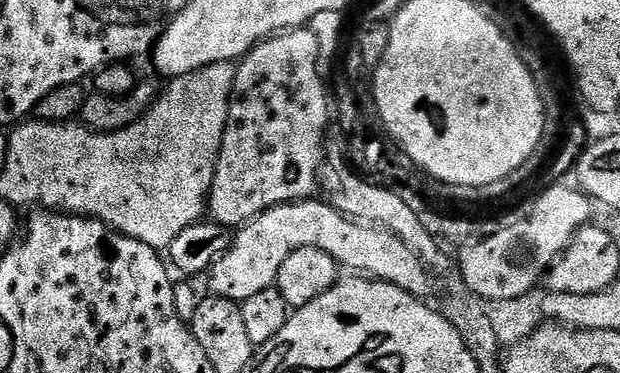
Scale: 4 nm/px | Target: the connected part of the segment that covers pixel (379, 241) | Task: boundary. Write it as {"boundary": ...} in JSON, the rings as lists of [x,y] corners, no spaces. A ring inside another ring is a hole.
{"boundary":[[[319,199],[294,200],[291,204],[270,208],[250,224],[238,229],[229,251],[209,269],[206,279],[211,287],[210,295],[242,302],[261,294],[261,290],[276,287],[281,266],[285,266],[289,254],[302,248],[321,250],[329,254],[340,269],[352,268],[352,273],[372,280],[384,280],[405,290],[410,296],[427,298],[435,284],[437,288],[437,280],[431,269],[423,263],[418,252],[397,238],[397,234],[367,222],[352,220],[334,204]]]}

